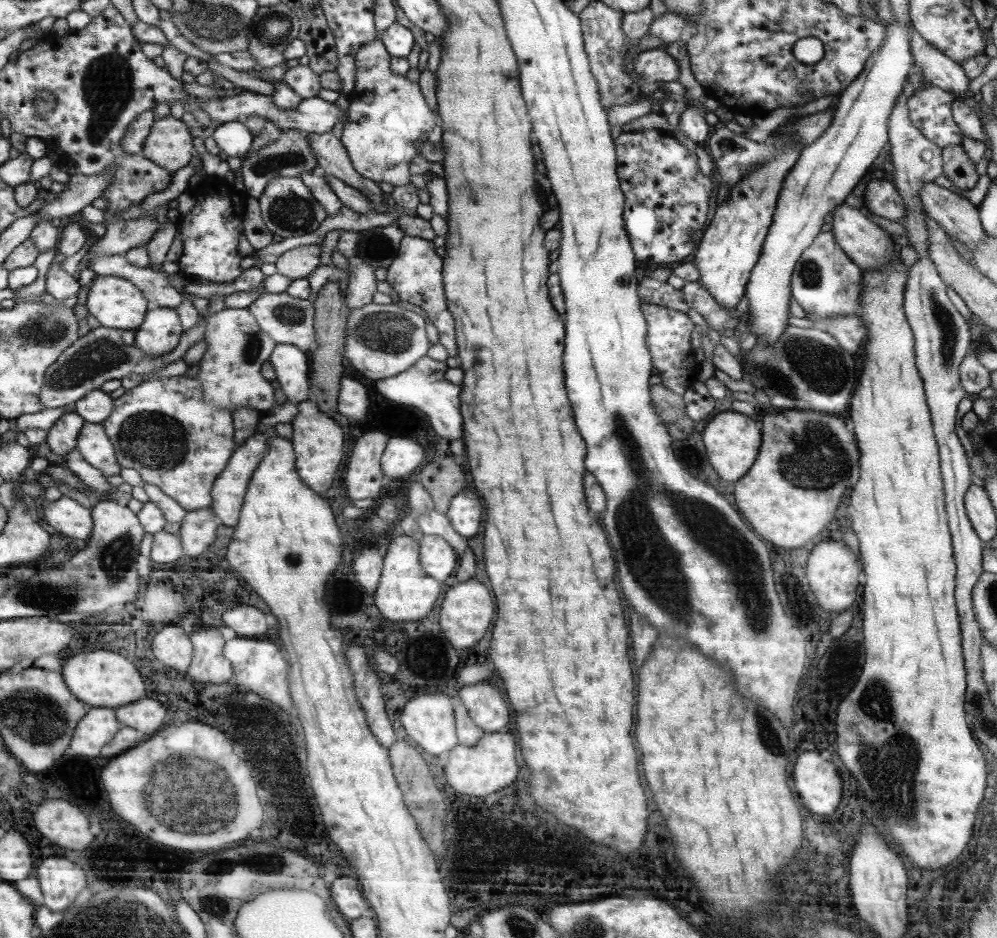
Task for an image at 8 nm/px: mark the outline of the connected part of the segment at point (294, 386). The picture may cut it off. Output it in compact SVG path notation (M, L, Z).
M276 344L276 348L272 351L269 361L275 368L277 380L287 396L287 403L298 404L312 397L310 394L311 361L304 351L301 351L294 345Z

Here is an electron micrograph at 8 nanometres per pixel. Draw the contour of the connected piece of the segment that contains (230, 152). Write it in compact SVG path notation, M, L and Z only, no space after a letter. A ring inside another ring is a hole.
M234 121L222 123L211 134L218 144L218 148L225 152L227 156L236 156L243 159L244 154L250 150L254 135L244 122Z

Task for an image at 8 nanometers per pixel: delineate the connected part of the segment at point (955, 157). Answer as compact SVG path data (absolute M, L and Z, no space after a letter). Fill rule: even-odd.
M961 143L950 145L943 152L943 175L960 190L972 190L978 182L978 172Z

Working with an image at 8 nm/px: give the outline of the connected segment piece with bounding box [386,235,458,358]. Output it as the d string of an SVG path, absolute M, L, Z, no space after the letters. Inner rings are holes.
M405 235L401 240L397 257L387 269L386 281L400 300L411 302L426 311L426 316L438 330L439 344L445 346L450 358L456 358L458 356L456 318L449 311L445 284L442 284L442 258L440 254L436 254L434 244L422 237Z

